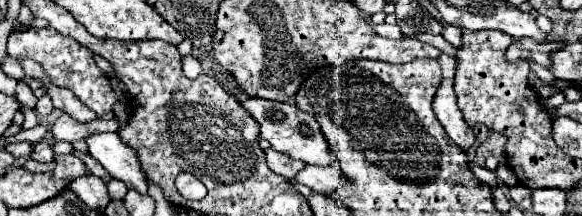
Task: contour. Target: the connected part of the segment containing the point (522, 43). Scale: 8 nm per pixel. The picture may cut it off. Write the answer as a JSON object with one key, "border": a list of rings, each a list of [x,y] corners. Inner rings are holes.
{"border":[[[517,39],[505,53],[505,59],[509,63],[513,61],[533,61],[537,65],[543,65],[544,68],[550,69],[552,65],[551,59],[549,59],[549,53],[547,53],[547,43],[537,43],[533,39]]]}

